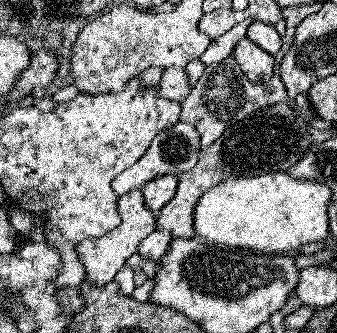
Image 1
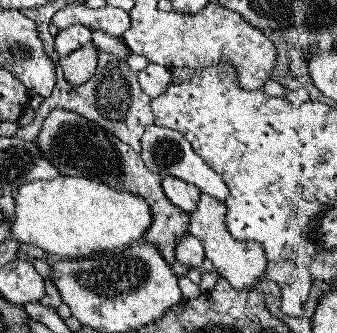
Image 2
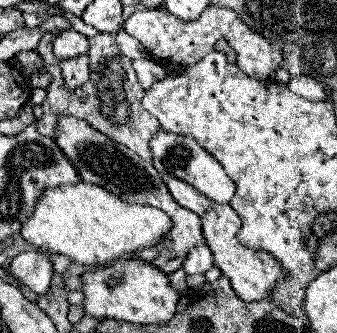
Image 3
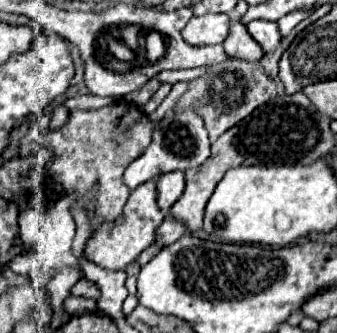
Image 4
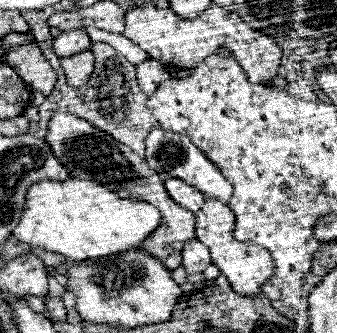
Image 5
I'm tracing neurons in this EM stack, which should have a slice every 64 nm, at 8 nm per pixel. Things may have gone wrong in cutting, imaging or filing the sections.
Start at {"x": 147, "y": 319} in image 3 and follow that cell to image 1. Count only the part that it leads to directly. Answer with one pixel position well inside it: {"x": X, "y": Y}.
{"x": 227, "y": 294}

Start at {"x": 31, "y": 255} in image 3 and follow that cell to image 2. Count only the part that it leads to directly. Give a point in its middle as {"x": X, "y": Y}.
{"x": 19, "y": 282}

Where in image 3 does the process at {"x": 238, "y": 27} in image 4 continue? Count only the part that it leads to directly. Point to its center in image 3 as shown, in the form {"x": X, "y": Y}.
{"x": 76, "y": 71}

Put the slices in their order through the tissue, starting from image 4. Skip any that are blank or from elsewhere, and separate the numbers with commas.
4, 1, 2, 5, 3

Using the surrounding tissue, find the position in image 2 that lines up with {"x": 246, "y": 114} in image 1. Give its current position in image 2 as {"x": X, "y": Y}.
{"x": 90, "y": 114}

